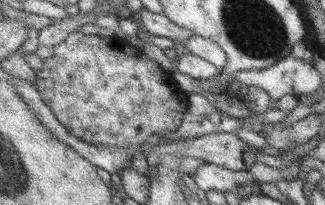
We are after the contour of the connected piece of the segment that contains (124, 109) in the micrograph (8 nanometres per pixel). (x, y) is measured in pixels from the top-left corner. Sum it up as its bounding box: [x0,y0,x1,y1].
[35,33,189,147]

